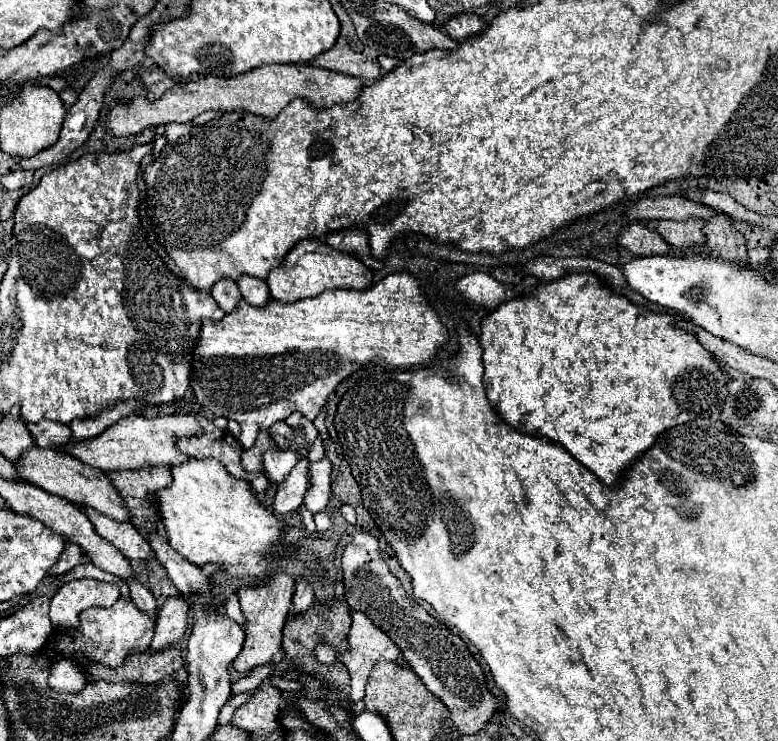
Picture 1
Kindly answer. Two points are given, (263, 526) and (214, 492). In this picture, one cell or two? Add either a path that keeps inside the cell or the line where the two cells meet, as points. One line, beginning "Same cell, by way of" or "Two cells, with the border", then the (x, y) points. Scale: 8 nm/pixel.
Same cell, by way of (223, 513)

